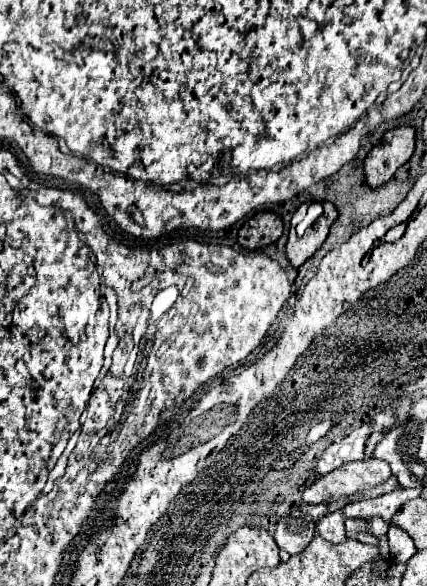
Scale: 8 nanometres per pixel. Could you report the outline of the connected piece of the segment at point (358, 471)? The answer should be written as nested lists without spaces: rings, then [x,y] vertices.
[[[352,461],[320,477],[302,493],[302,501],[308,505],[320,505],[334,499],[348,499],[360,491],[384,485],[384,481],[388,481],[390,475],[390,465],[386,461]]]

